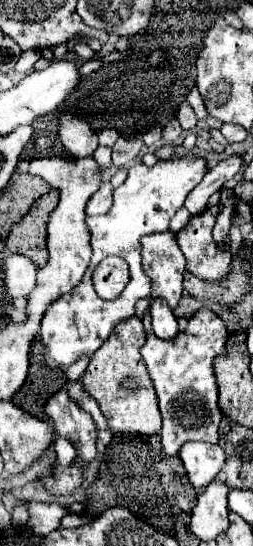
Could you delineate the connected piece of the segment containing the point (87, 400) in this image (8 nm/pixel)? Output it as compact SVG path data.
M71 382L68 387L68 394L71 399L77 403L84 411L89 412L95 420L95 426L99 430L107 428L107 420L99 410L99 404L82 388L82 385L77 382Z

